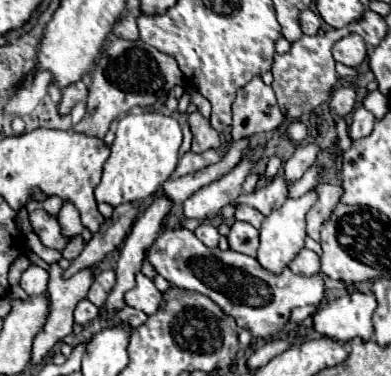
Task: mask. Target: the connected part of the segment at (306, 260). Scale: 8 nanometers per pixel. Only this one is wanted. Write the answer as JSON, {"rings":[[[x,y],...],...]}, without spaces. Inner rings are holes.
{"rings":[[[302,248],[296,258],[288,264],[288,268],[294,272],[294,274],[302,274],[302,276],[314,276],[318,270],[320,270],[320,262],[318,262],[318,254],[308,250],[308,248]]]}

